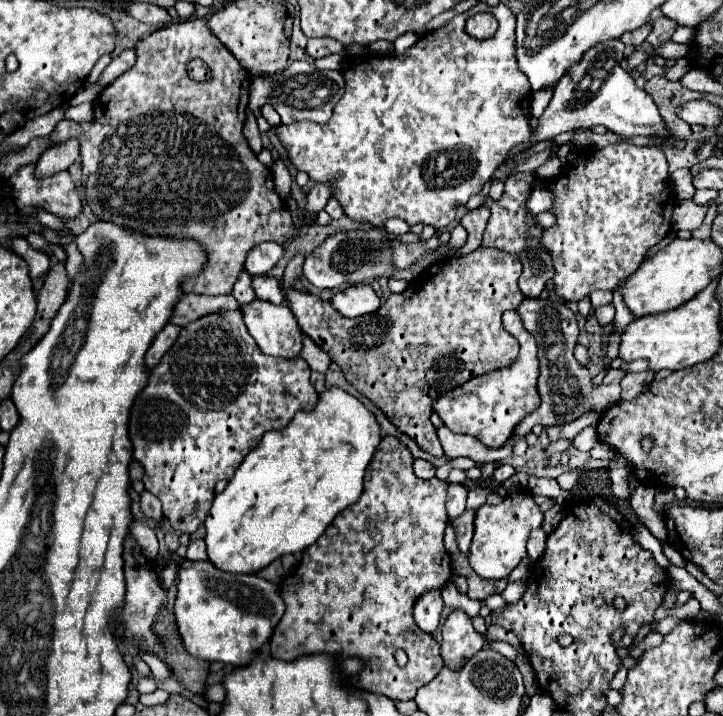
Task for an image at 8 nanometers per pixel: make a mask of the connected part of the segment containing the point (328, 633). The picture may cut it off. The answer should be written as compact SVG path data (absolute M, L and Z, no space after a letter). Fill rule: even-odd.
M383 438L367 466L361 498L339 512L325 534L303 552L295 570L297 588L281 588L287 610L271 636L271 658L295 660L311 654L355 656L363 660L363 670L353 678L357 688L383 694L391 700L413 700L417 690L429 684L443 668L439 644L431 634L421 632L413 620L413 604L419 596L445 586L451 578L451 558L443 546L443 532L449 524L445 502L447 484L437 478L419 480L413 474L411 452L397 438ZM397 650L405 650L409 658L405 668L399 668L395 662Z

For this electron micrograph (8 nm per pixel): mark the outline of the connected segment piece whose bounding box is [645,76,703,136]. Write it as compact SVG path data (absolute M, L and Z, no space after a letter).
M651 78L645 84L645 92L651 94L651 98L655 100L661 118L669 124L669 128L673 128L673 136L687 136L691 134L691 126L685 124L683 120L677 120L677 106L687 102L687 100L695 100L701 98L703 94L699 92L691 92L685 86L681 86L681 82L671 82L667 78Z

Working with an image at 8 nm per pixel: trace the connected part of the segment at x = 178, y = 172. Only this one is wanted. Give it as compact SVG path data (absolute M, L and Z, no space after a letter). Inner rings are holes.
M193 18L187 22L179 22L179 24L171 24L165 26L157 32L153 32L151 36L139 40L139 44L135 46L137 50L137 62L135 66L125 72L123 76L119 76L113 84L109 84L99 98L93 102L93 112L95 112L95 122L87 122L87 124L79 124L73 120L61 120L53 132L53 144L57 142L65 142L69 138L77 138L81 142L81 164L83 164L83 186L85 186L85 200L89 204L89 208L93 210L93 214L99 220L107 220L113 224L119 224L127 230L133 232L141 232L145 236L167 236L167 238L177 238L177 240L195 240L203 246L203 250L207 252L207 264L201 270L199 276L189 278L181 284L181 288L185 288L183 292L195 292L195 294L209 294L209 296L217 296L217 294L231 294L233 284L237 282L239 274L243 272L243 264L245 264L245 256L247 252L261 244L261 242L277 242L277 244L285 244L291 240L293 236L293 218L291 212L285 204L281 204L281 198L275 192L273 186L273 174L271 170L267 170L257 156L251 152L247 140L243 138L243 122L245 122L245 112L247 112L247 98L249 98L249 86L251 86L251 76L249 72L245 72L245 68L241 68L241 64L237 64L237 58L217 40L217 36L213 36L213 32L209 32L205 20L201 18ZM193 58L201 58L203 62L207 62L207 66L211 68L213 78L205 84L197 84L195 80L191 80L187 76L187 62Z

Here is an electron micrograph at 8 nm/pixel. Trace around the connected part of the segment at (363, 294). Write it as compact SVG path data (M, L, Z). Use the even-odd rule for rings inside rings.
M357 284L349 286L341 292L337 292L331 300L331 304L347 318L357 318L365 314L373 314L379 310L381 300L375 294L375 290L367 284Z

